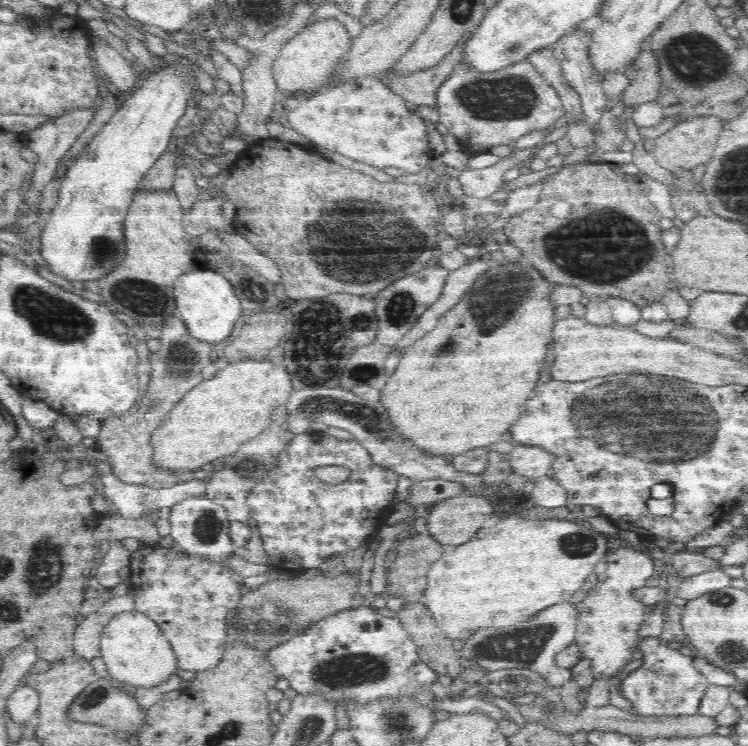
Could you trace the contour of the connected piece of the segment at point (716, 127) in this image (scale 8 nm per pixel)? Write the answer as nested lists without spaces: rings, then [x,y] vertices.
[[[702,115],[679,120],[670,130],[651,140],[653,147],[650,148],[650,151],[656,162],[672,174],[682,169],[694,169],[712,158],[712,152],[714,152],[718,136],[722,132],[723,124],[724,121],[715,115]]]

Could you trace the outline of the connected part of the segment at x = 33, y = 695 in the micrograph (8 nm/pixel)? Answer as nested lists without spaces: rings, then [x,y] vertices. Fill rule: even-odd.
[[[20,684],[16,690],[10,694],[7,702],[8,715],[10,721],[23,728],[28,727],[30,718],[39,711],[40,695],[33,688]]]

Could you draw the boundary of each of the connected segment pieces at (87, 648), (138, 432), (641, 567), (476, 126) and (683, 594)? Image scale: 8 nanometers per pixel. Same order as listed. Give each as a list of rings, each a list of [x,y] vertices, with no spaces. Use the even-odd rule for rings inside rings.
[[[121,591],[119,597],[108,600],[96,612],[90,613],[83,621],[79,622],[76,627],[76,632],[73,633],[73,652],[89,663],[90,660],[100,657],[100,639],[104,627],[108,624],[109,620],[117,614],[135,609],[135,597],[132,597],[132,595],[135,595],[133,591],[130,593]]]
[[[173,315],[170,320],[166,320],[162,326],[160,337],[160,350],[158,354],[152,354],[152,366],[154,366],[154,376],[160,376],[160,378],[151,378],[148,384],[148,388],[145,392],[142,392],[140,398],[135,402],[134,406],[129,410],[127,414],[114,417],[105,417],[102,419],[102,429],[100,434],[96,437],[96,447],[103,452],[103,458],[107,462],[108,466],[112,468],[112,474],[118,477],[120,482],[126,484],[143,484],[153,489],[168,488],[174,486],[174,484],[180,482],[178,480],[178,474],[174,471],[158,468],[152,465],[152,445],[150,444],[150,438],[152,438],[152,432],[156,430],[165,419],[165,416],[171,411],[178,401],[191,390],[198,382],[202,382],[202,368],[206,368],[210,364],[210,352],[212,348],[215,349],[212,344],[202,342],[201,340],[194,340],[190,336],[188,327],[185,322],[178,316]]]
[[[620,548],[616,552],[608,552],[605,561],[607,568],[597,576],[597,582],[588,591],[588,598],[580,604],[578,630],[574,641],[582,649],[582,658],[590,658],[591,671],[594,678],[610,677],[618,668],[623,668],[632,660],[631,647],[642,639],[638,629],[646,619],[646,605],[631,596],[631,592],[638,586],[643,587],[656,576],[654,560],[634,548]],[[592,592],[592,594],[590,594]]]
[[[527,60],[492,72],[478,72],[462,61],[438,87],[436,96],[440,127],[459,140],[462,146],[460,149],[464,152],[466,150],[489,152],[494,146],[510,145],[510,142],[518,140],[529,132],[559,124],[559,118],[565,114],[559,94]]]
[[[722,568],[700,572],[700,574],[684,578],[674,594],[689,601],[708,592],[719,591],[730,586],[732,579],[724,573]]]

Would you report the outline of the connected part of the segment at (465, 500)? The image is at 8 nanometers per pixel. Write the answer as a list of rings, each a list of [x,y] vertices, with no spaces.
[[[467,492],[435,503],[424,511],[429,534],[443,546],[458,546],[472,540],[472,536],[476,536],[477,531],[492,521],[493,514],[494,508],[488,499],[488,494]]]

